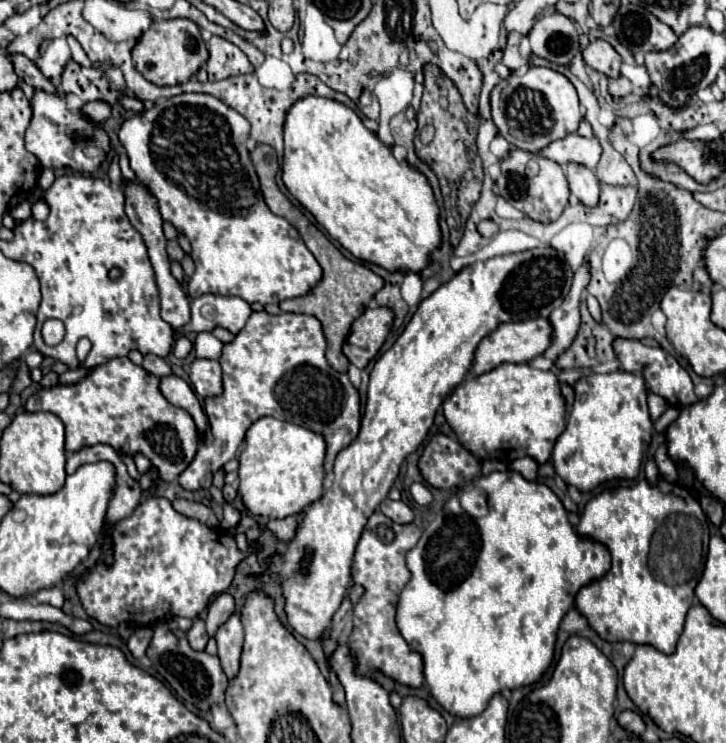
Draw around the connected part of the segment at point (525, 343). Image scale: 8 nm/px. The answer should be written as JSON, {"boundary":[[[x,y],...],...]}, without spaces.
{"boundary":[[[533,319],[533,321],[519,321],[513,325],[499,325],[481,345],[475,349],[475,359],[471,365],[473,375],[483,375],[491,369],[495,369],[501,363],[527,363],[533,357],[539,357],[545,353],[551,341],[551,325],[547,319]]]}

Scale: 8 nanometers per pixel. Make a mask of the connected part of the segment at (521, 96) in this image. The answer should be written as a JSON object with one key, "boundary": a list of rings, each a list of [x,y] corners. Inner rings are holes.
{"boundary":[[[529,67],[527,73],[511,73],[493,89],[491,109],[499,133],[511,145],[529,153],[537,153],[551,141],[575,133],[583,119],[579,111],[577,91],[565,75],[549,67]]]}

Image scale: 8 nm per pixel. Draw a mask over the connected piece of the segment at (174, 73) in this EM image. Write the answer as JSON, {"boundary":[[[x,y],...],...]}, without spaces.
{"boundary":[[[189,19],[159,21],[145,31],[133,47],[133,61],[137,71],[155,85],[181,85],[197,73],[197,69],[209,59],[205,41],[201,39],[199,27]]]}

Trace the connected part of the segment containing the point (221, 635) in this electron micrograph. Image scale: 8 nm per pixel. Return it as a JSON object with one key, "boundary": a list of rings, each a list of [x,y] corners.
{"boundary":[[[239,615],[229,617],[219,627],[215,641],[217,641],[217,657],[221,661],[221,667],[227,679],[233,679],[239,671],[239,659],[241,659],[241,647],[243,647],[243,625]]]}

